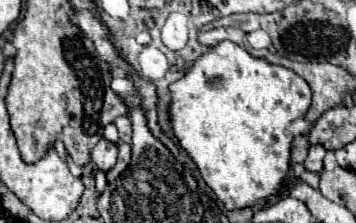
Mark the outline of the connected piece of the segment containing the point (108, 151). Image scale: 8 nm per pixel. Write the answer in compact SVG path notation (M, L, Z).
M101 139L101 141L95 145L95 149L91 151L91 161L93 161L103 173L107 173L107 171L115 165L115 161L117 161L117 145L111 143L111 141L107 141L107 139Z

